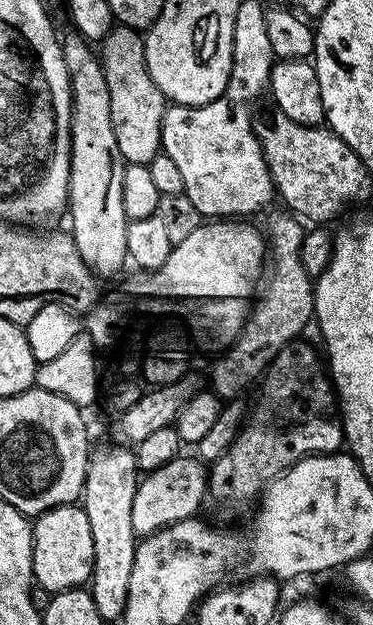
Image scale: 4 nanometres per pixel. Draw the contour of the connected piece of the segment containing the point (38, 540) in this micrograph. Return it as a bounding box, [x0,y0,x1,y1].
[31,505,95,592]

